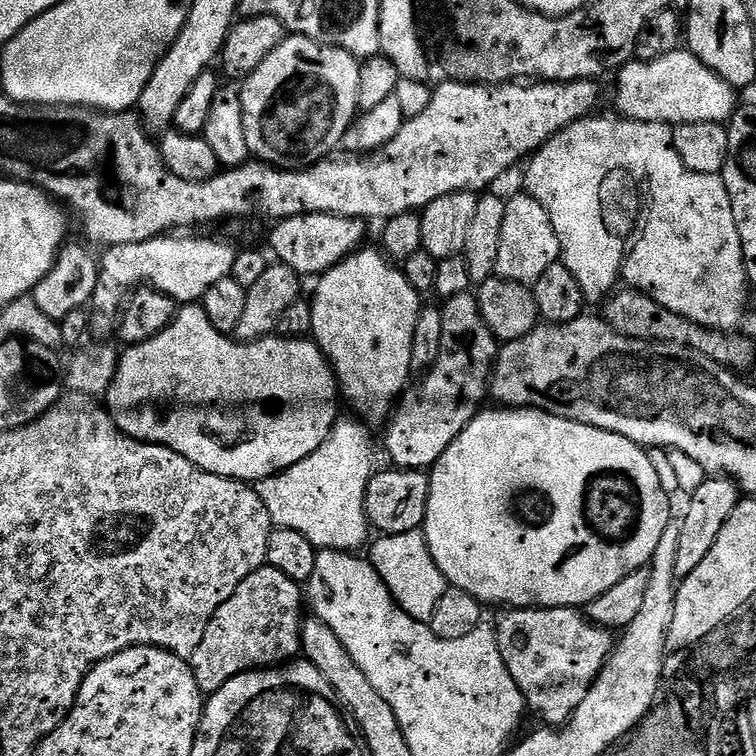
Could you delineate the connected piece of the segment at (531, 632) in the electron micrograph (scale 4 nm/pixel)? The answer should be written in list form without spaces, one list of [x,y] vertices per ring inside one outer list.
[[[508,606],[497,612],[494,627],[498,650],[502,650],[502,662],[506,662],[514,686],[522,690],[527,707],[549,725],[567,725],[608,661],[614,647],[613,633],[599,628],[583,611],[574,608]]]

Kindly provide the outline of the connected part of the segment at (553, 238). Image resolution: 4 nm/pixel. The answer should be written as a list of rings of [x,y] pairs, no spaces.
[[[521,194],[506,203],[506,219],[502,222],[502,246],[498,246],[496,276],[519,284],[533,285],[546,266],[560,260],[558,234],[550,222],[550,214],[533,196]]]

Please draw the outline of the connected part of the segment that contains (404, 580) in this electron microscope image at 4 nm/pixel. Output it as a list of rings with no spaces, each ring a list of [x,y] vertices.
[[[423,531],[381,535],[379,539],[372,548],[370,559],[382,582],[386,582],[386,590],[390,590],[396,605],[406,610],[410,618],[431,622],[434,609],[438,607],[442,594],[446,594],[450,585],[442,570],[438,570],[438,562],[434,562],[430,554],[430,546]]]

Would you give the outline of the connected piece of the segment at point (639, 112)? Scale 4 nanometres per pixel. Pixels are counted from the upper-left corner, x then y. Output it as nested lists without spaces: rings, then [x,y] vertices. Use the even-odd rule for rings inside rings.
[[[687,50],[671,52],[653,60],[633,59],[619,69],[616,78],[616,108],[628,122],[637,120],[643,124],[654,122],[669,126],[686,122],[724,124],[731,120],[738,107],[737,89],[731,88]]]

